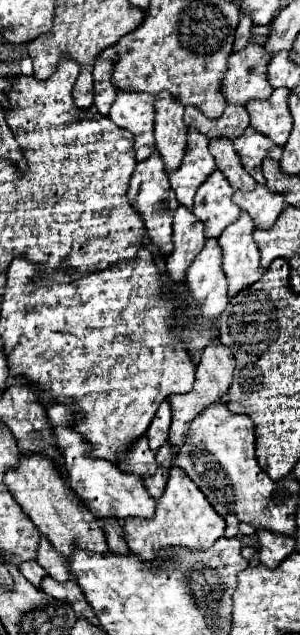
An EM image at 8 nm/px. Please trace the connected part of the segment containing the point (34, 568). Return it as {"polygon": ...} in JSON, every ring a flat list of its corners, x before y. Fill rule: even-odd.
{"polygon":[[25,561,23,565,19,565,19,571,21,571,23,577,29,579,35,587,39,587,41,579,47,575,47,571,45,571,37,561]]}

